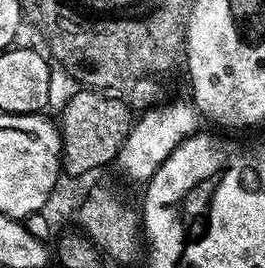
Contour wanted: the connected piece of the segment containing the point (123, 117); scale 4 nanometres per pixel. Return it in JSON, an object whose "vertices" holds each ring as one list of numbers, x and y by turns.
{"vertices":[[88,87,71,97,71,101,59,111,61,159,66,178,81,177,92,169,112,166,116,162,127,135,133,130,135,113,129,109,132,109,130,102,122,100,120,96]]}

